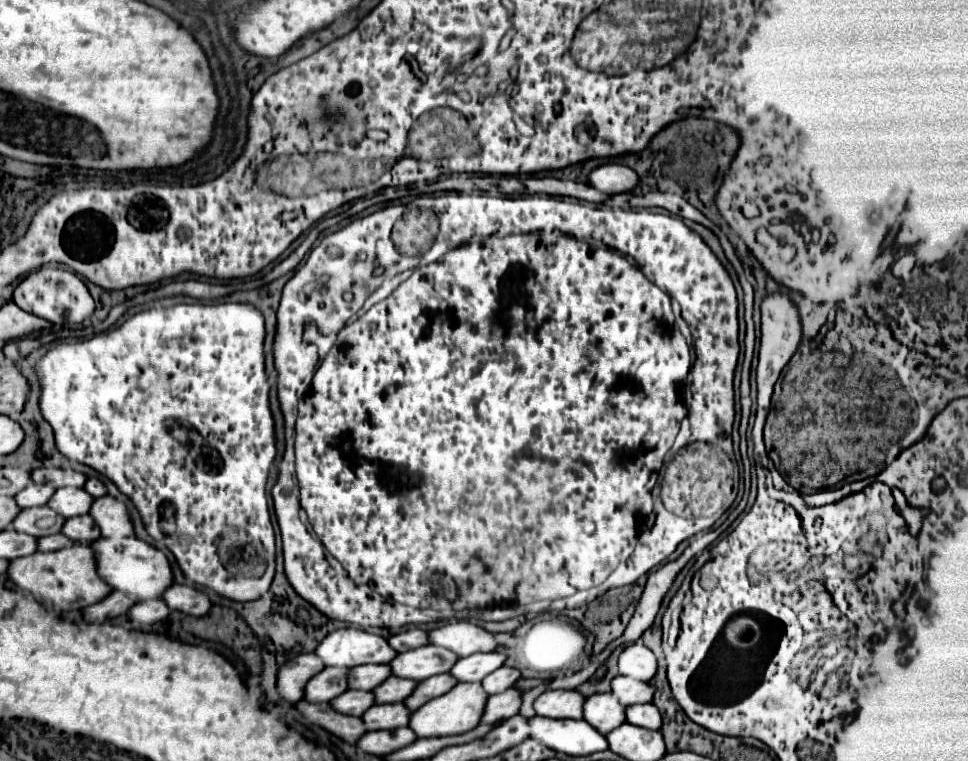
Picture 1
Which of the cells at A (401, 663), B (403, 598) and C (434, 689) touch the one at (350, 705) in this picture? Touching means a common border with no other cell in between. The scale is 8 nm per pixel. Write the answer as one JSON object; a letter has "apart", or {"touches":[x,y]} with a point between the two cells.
{"A":"apart","B":"apart","C":"apart"}

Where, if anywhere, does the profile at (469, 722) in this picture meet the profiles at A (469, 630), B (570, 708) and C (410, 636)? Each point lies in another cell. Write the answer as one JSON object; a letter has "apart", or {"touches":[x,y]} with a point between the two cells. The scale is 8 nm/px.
{"A":"apart","B":"apart","C":"apart"}

